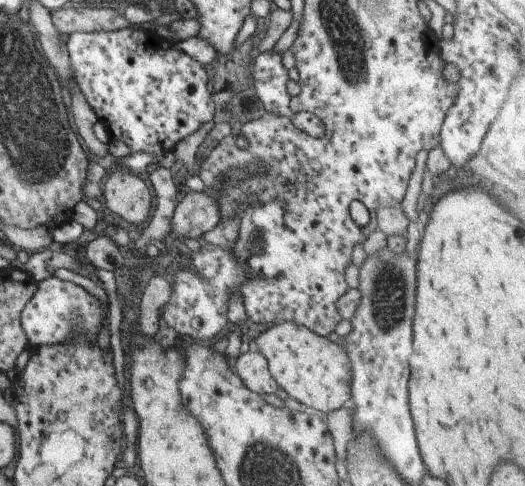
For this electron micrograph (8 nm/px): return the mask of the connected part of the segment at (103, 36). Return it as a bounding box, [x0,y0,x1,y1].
[67,28,216,154]

